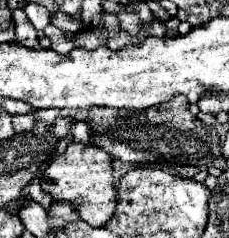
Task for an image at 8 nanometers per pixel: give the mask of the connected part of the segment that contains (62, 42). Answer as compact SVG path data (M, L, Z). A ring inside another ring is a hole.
M49 24L43 32L45 32L45 36L51 40L51 48L53 48L55 52L67 54L67 52L71 50L71 40L67 40L67 38L59 32L59 28L55 28L53 24Z

